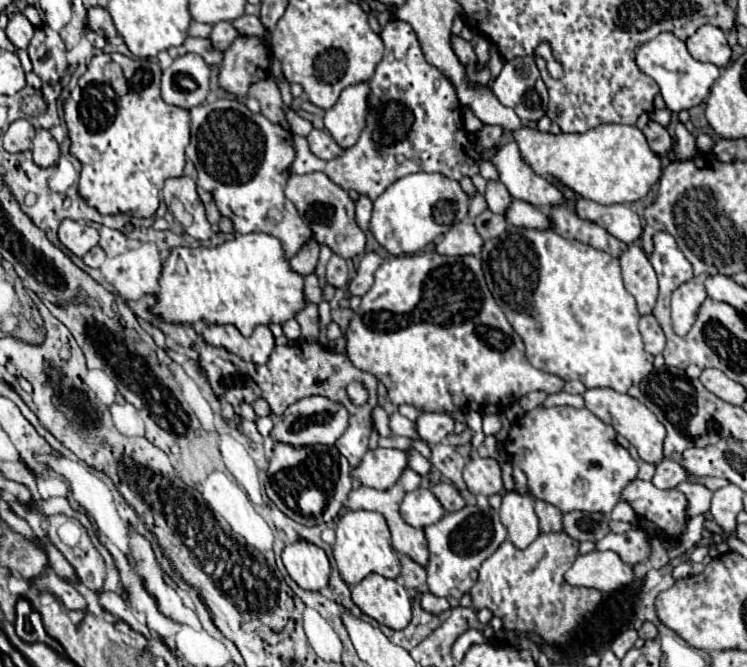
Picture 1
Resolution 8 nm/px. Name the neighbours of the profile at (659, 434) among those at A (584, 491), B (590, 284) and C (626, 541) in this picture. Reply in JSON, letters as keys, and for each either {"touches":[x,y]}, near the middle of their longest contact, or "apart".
{"A":{"touches":[601,419]},"B":{"touches":[608,387]},"C":"apart"}

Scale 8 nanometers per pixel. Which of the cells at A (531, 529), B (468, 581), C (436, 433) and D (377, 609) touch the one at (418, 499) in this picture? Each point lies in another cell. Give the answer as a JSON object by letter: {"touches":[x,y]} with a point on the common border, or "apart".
{"A":"apart","B":{"touches":[435,522]},"C":"apart","D":"apart"}

